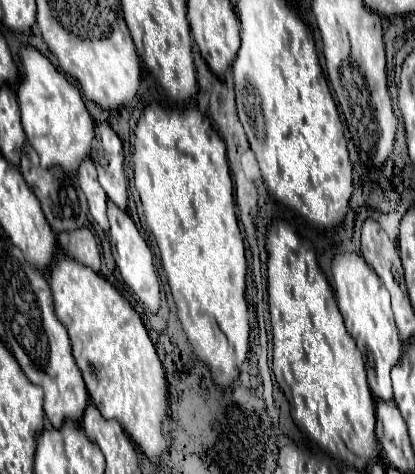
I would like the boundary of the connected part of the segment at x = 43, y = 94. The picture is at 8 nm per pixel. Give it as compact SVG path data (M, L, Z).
M22 46L20 58L24 66L24 78L18 84L16 94L24 132L38 152L44 168L62 166L66 172L76 172L80 162L88 156L94 138L94 120L84 106L82 94L38 48Z

